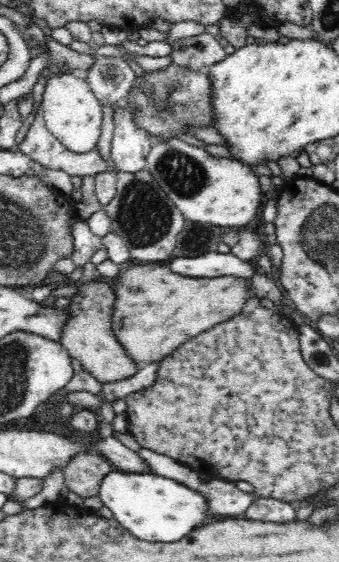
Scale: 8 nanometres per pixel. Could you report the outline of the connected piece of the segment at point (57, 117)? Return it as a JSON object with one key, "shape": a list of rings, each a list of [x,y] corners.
{"shape":[[[71,72],[49,78],[43,93],[42,115],[46,128],[67,150],[84,154],[97,148],[103,123],[103,109],[85,78],[75,77]]]}

